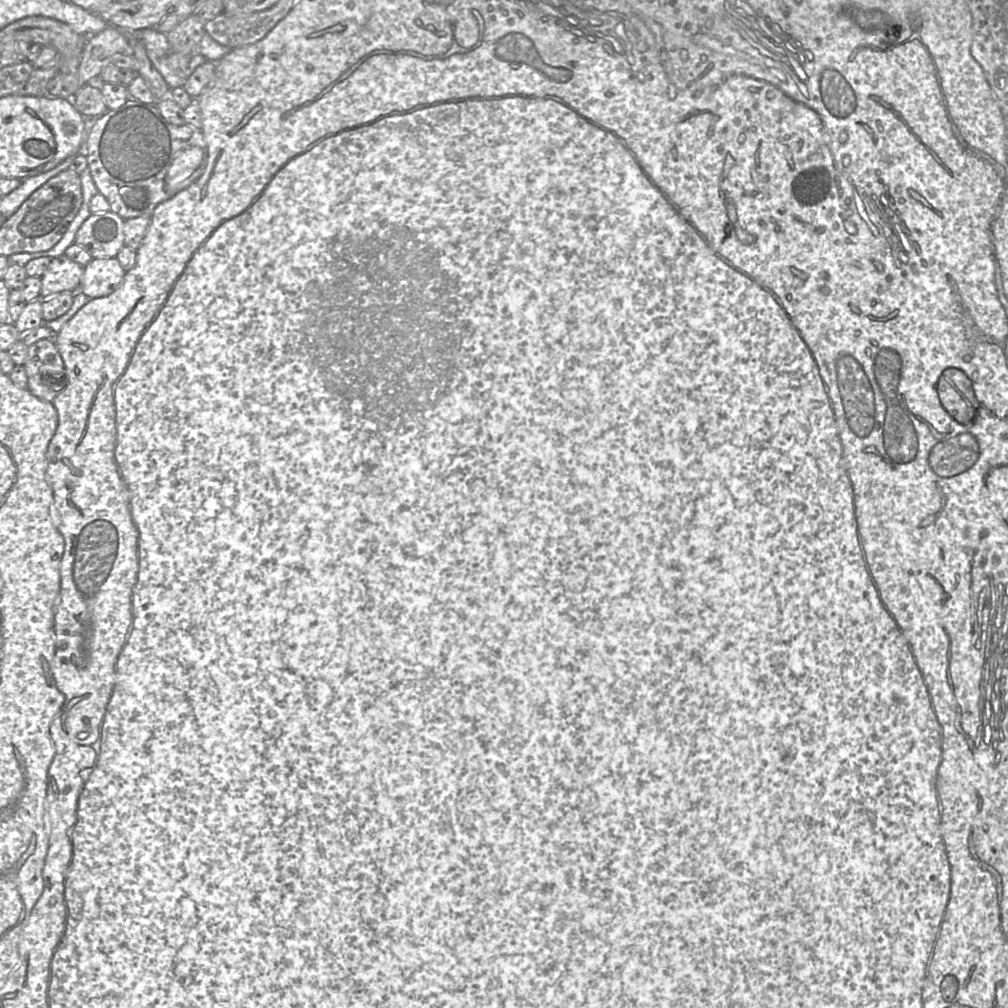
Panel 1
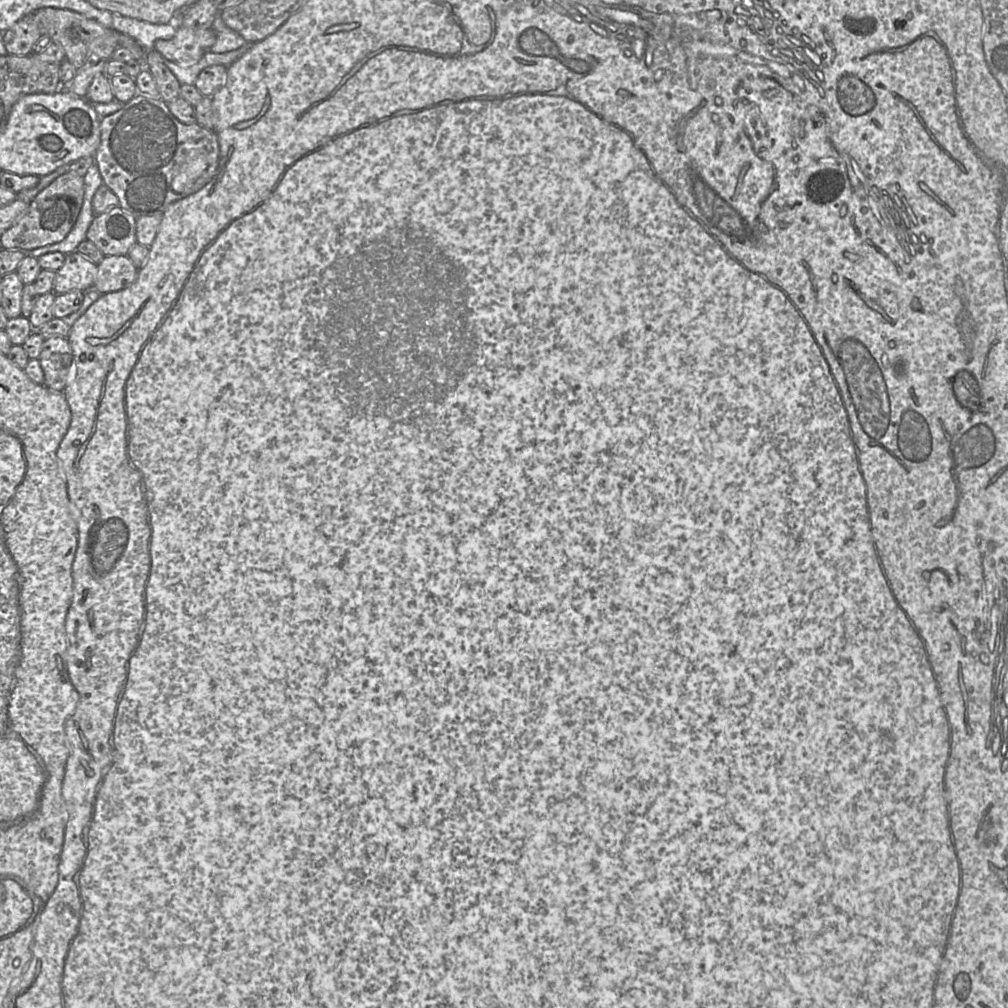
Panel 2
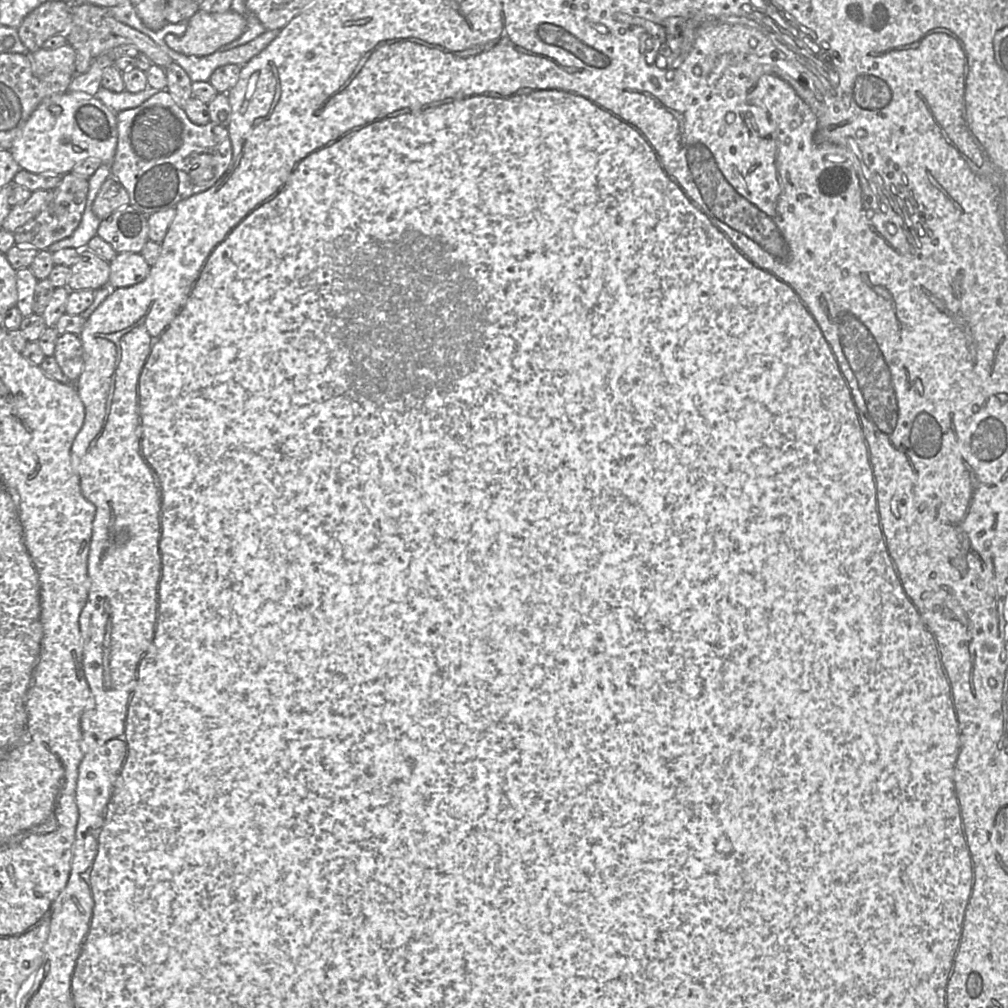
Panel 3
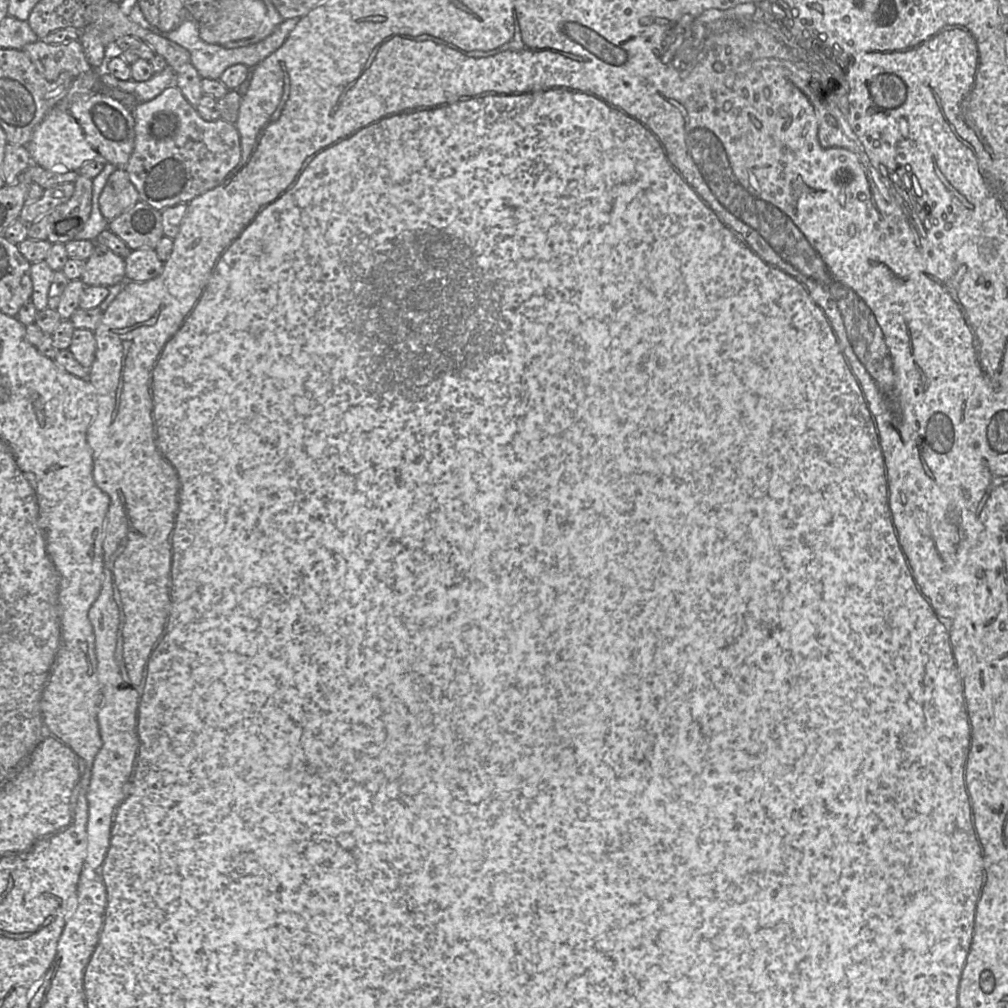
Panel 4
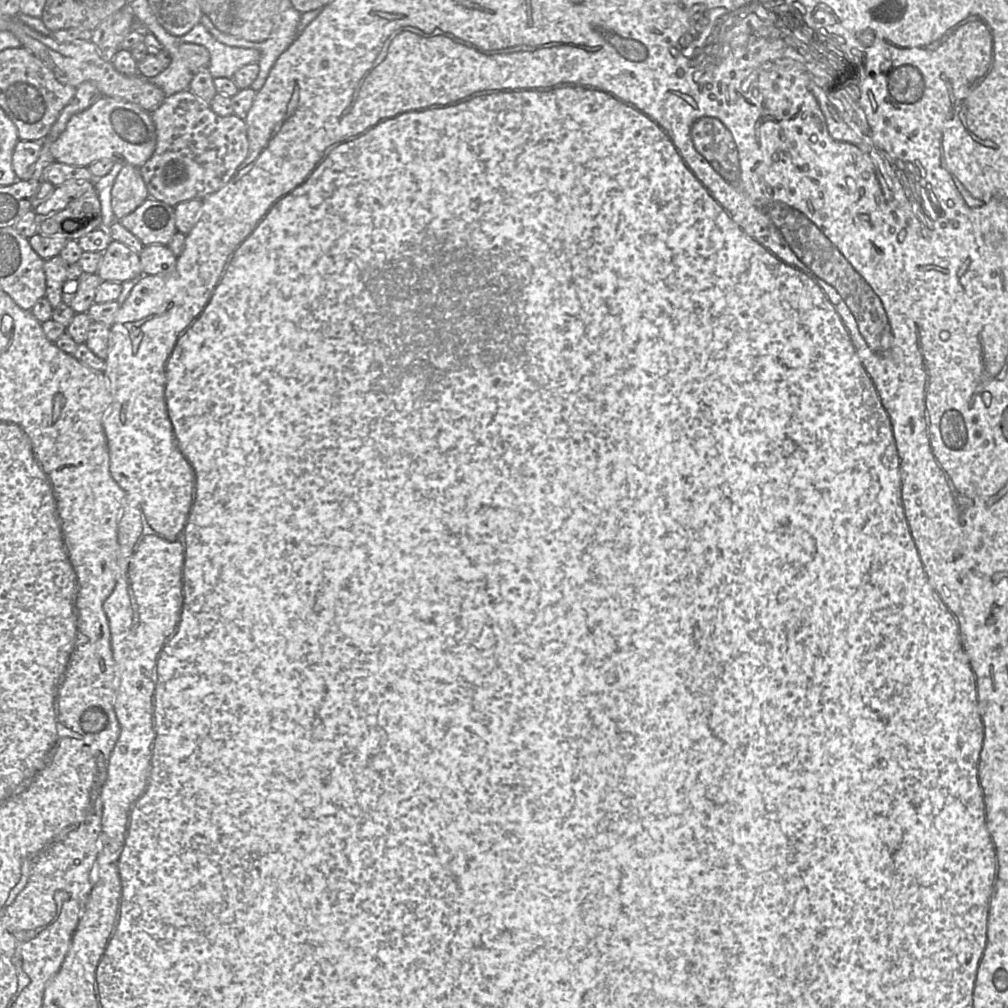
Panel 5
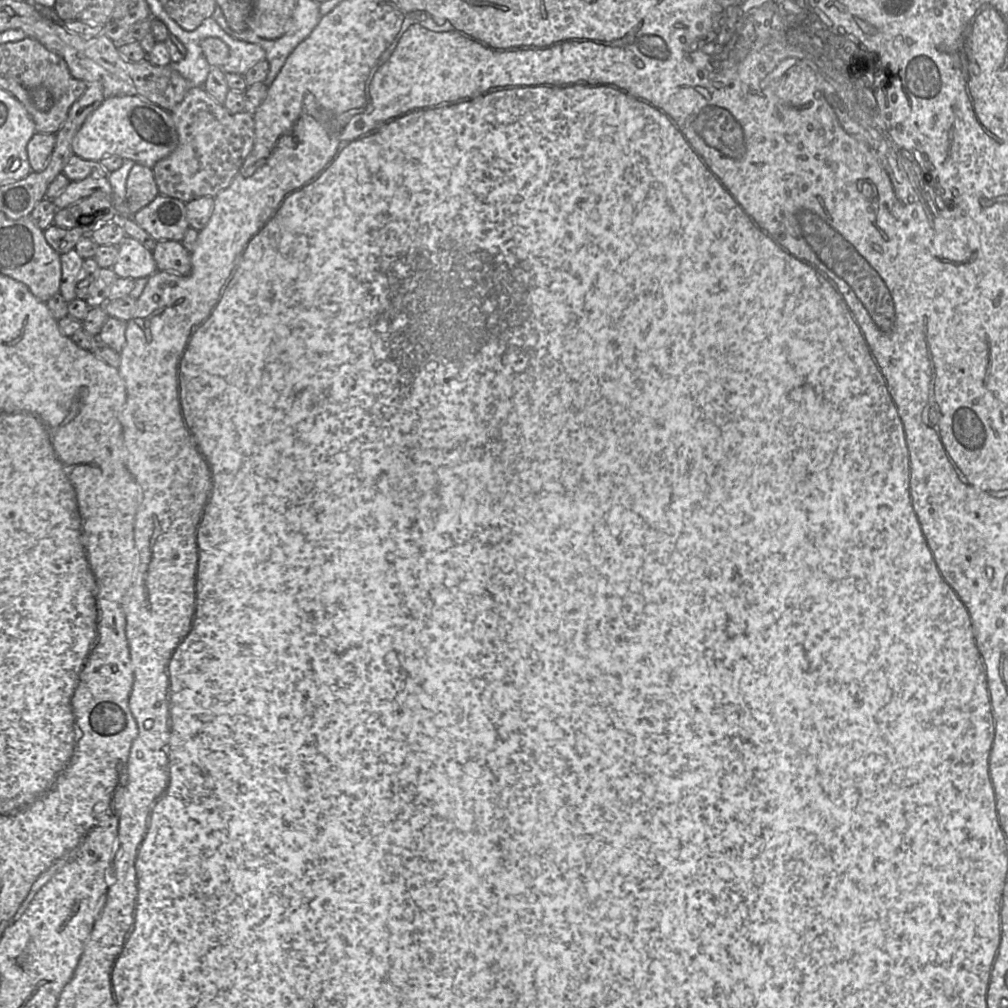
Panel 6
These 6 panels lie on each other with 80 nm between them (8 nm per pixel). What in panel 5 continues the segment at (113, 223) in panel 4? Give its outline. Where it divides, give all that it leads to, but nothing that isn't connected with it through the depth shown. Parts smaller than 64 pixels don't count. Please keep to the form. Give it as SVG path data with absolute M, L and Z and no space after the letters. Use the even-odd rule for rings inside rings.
M148 198L118 222L136 236L144 246L168 245L178 232L175 206Z

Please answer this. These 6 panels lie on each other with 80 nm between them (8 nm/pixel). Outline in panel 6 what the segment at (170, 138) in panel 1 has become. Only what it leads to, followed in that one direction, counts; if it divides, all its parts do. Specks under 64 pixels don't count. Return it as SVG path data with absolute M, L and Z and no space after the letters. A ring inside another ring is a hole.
M203 87L191 88L171 113L179 134L179 144L170 155L152 167L160 195L186 203L217 196L229 187L253 150L254 115L231 113Z

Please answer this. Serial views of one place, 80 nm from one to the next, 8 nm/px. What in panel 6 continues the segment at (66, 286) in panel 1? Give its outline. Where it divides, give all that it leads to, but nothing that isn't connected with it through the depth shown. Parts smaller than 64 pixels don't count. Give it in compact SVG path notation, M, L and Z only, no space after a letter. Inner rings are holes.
M126 238L118 248L118 258L112 266L118 278L147 279L158 271L152 250L139 241Z

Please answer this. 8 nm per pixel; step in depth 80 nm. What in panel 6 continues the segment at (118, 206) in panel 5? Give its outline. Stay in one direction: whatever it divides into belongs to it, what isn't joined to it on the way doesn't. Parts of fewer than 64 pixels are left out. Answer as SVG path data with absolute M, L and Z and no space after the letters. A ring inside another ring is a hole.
M133 165L126 182L126 204L128 212L135 214L159 196L152 168Z

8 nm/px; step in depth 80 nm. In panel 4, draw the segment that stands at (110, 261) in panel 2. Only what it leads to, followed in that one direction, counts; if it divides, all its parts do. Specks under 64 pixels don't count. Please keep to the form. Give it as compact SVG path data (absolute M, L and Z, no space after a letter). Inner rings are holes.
M155 249L133 250L125 257L125 280L145 282L159 276L164 270L165 262L159 259Z

